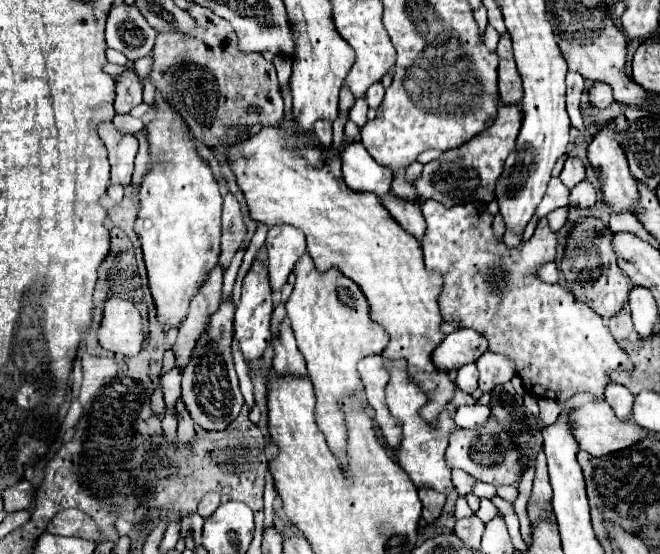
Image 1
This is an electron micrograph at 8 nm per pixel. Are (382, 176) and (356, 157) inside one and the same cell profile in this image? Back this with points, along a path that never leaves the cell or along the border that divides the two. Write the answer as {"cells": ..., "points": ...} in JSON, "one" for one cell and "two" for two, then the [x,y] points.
{"cells":"one","points":[[369,170]]}

